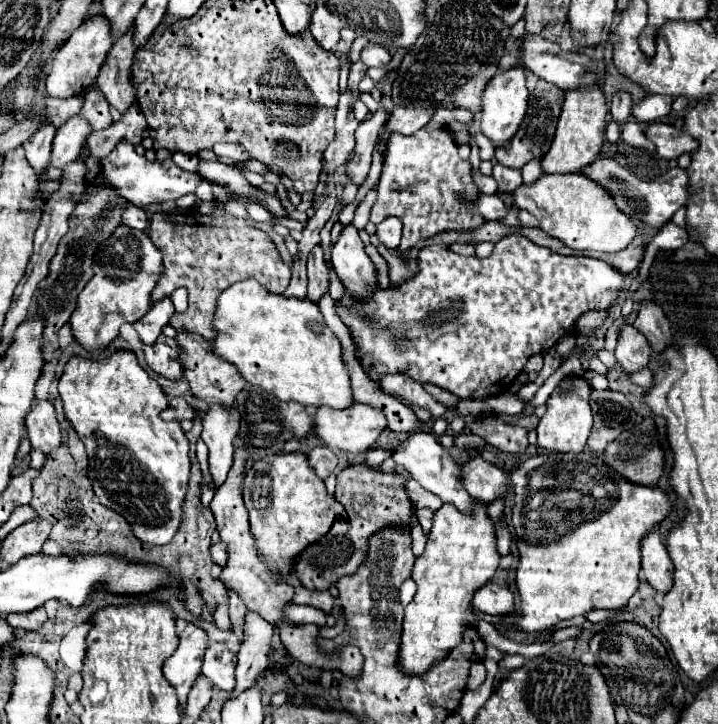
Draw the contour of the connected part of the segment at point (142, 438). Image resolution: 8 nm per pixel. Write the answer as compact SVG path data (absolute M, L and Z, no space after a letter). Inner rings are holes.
M115 351L111 353L107 359L83 359L81 355L71 355L71 359L67 361L65 365L65 371L59 379L59 395L63 399L63 409L65 409L65 417L71 421L73 429L79 433L85 449L87 449L87 455L89 455L89 479L93 483L93 491L95 491L95 497L99 499L99 503L103 503L105 507L121 513L131 525L133 525L133 533L145 541L145 543L151 543L151 545L165 545L173 539L173 535L177 533L177 527L179 527L179 521L181 521L181 503L185 499L185 493L187 493L187 483L189 483L189 441L181 429L181 425L177 421L163 421L159 417L159 411L163 411L167 407L167 395L163 393L163 389L157 385L155 379L151 379L147 375L147 371L137 363L137 357L133 351Z

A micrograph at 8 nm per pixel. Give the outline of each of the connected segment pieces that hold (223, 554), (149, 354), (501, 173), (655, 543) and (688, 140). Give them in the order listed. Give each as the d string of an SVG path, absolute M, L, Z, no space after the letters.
M215 543L213 547L211 547L211 557L213 557L213 563L217 563L217 565L221 565L221 567L225 567L225 559L227 559L227 551L225 551L225 543Z
M163 333L157 337L157 341L153 345L143 345L143 353L145 353L145 361L147 365L167 377L167 379L181 379L181 365L177 363L177 343L171 337L165 337Z
M501 163L493 165L493 177L499 183L499 191L503 191L503 193L513 193L513 189L517 185L521 185L521 171L505 167Z
M649 531L641 539L641 571L657 591L665 593L673 585L673 563L657 531Z
M649 123L645 137L655 143L657 155L663 159L677 159L679 155L697 149L697 141L693 141L689 133L679 131L667 123Z

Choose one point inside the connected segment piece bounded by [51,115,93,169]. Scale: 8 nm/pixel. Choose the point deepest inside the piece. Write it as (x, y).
(71, 136)

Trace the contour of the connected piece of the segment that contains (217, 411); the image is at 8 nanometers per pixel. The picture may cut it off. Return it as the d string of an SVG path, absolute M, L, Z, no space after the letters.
M211 405L203 415L201 439L209 447L209 471L213 475L213 485L219 487L231 469L235 445L233 439L239 431L239 411L237 407Z

